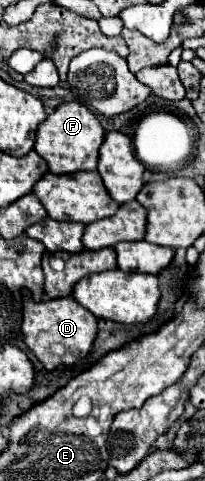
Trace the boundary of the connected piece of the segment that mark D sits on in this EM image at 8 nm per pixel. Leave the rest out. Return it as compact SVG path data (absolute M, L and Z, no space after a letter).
M72 296L40 302L26 298L22 316L24 344L32 350L32 354L42 362L46 370L54 370L62 364L74 364L78 358L90 352L92 342L96 338L96 316L90 316L90 312L86 312L86 308L82 308Z

